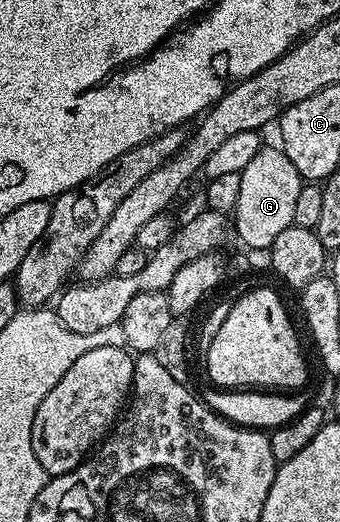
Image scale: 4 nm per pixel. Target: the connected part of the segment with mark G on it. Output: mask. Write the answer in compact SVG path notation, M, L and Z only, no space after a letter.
M260 147L257 154L249 161L249 166L239 173L241 191L237 193L237 206L233 213L233 232L244 240L247 248L271 247L273 238L281 234L281 230L295 223L293 209L297 202L297 194L301 194L304 179L299 175L297 166L289 162L282 147Z

